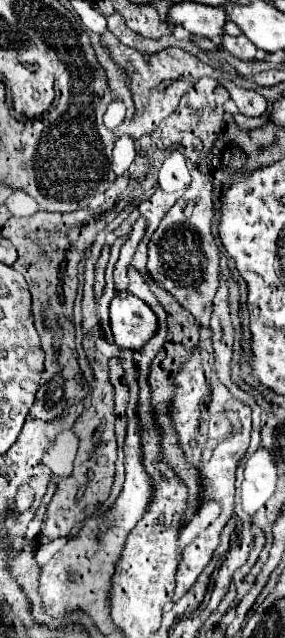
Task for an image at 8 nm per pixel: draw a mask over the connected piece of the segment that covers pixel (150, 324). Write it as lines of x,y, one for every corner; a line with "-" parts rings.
114,296
110,302
110,328
120,348
140,350
156,332
154,312
136,296

